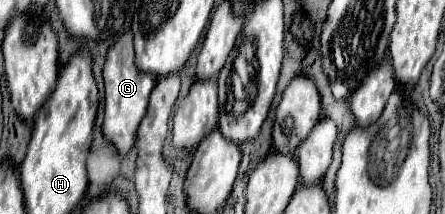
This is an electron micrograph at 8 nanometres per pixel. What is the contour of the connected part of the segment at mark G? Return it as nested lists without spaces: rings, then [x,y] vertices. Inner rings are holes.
[[[124,33],[106,55],[104,63],[104,87],[106,87],[106,99],[104,99],[104,137],[116,145],[120,155],[126,155],[136,139],[136,129],[146,115],[148,95],[154,87],[154,75],[142,73],[134,65],[134,49],[132,49],[132,33]]]

